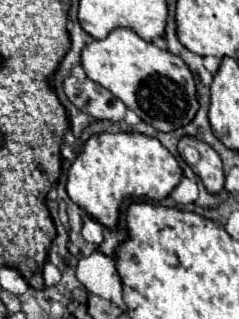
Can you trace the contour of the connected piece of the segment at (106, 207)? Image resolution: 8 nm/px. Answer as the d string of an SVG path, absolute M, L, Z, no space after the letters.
M98 133L90 135L90 139L82 145L82 151L74 159L74 163L68 169L68 197L80 205L88 215L98 219L98 223L106 227L114 227L120 215L120 205L126 197L148 197L148 199L164 199L172 193L172 189L180 183L182 169L176 161L176 157L156 139L142 133Z

